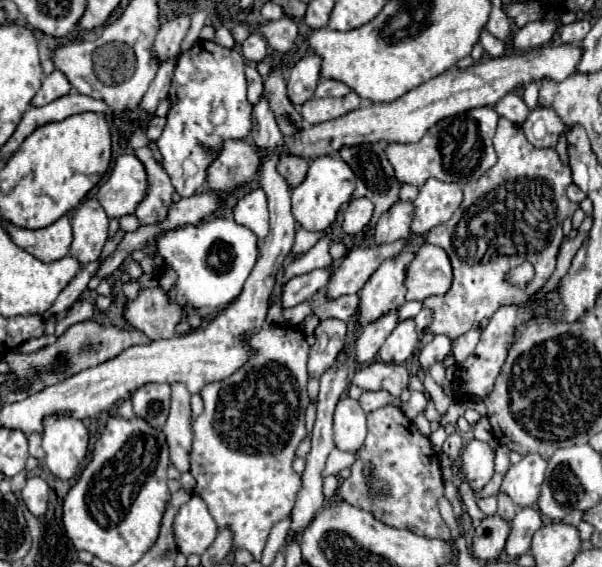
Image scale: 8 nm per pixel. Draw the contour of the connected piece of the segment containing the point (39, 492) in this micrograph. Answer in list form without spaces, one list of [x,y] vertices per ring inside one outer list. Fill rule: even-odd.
[[[30,476],[22,490],[22,500],[34,516],[42,516],[48,506],[48,484],[40,476]]]

